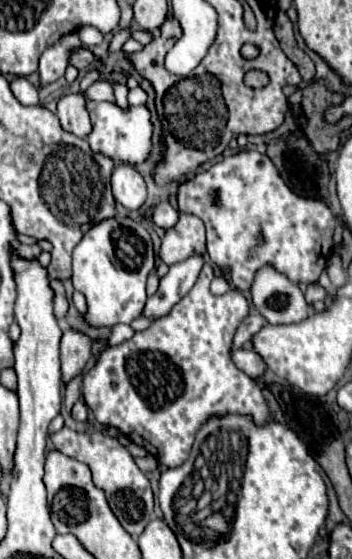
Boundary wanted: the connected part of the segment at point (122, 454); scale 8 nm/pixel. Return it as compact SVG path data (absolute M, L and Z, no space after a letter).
M63 427L59 433L51 435L51 441L57 451L75 457L91 467L93 483L105 491L109 507L119 519L119 523L125 527L125 531L133 539L137 539L153 517L153 491L149 479L135 465L127 447L123 447L117 437L109 437L107 433L79 433L71 431L69 427Z

